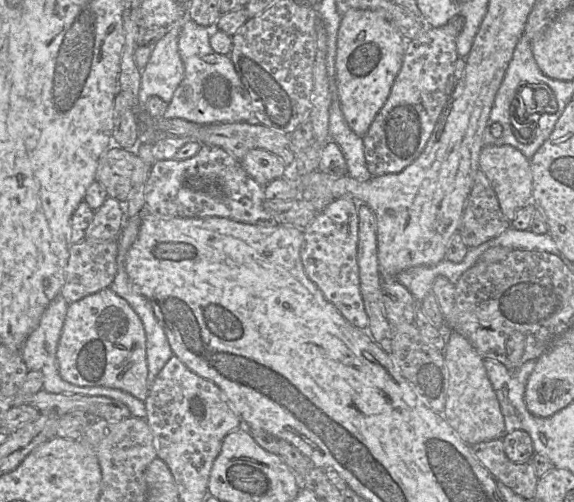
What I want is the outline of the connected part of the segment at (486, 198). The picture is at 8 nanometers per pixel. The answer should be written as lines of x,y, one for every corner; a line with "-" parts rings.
479,169
459,224
463,242
468,248
476,248
499,237
510,225
490,181

